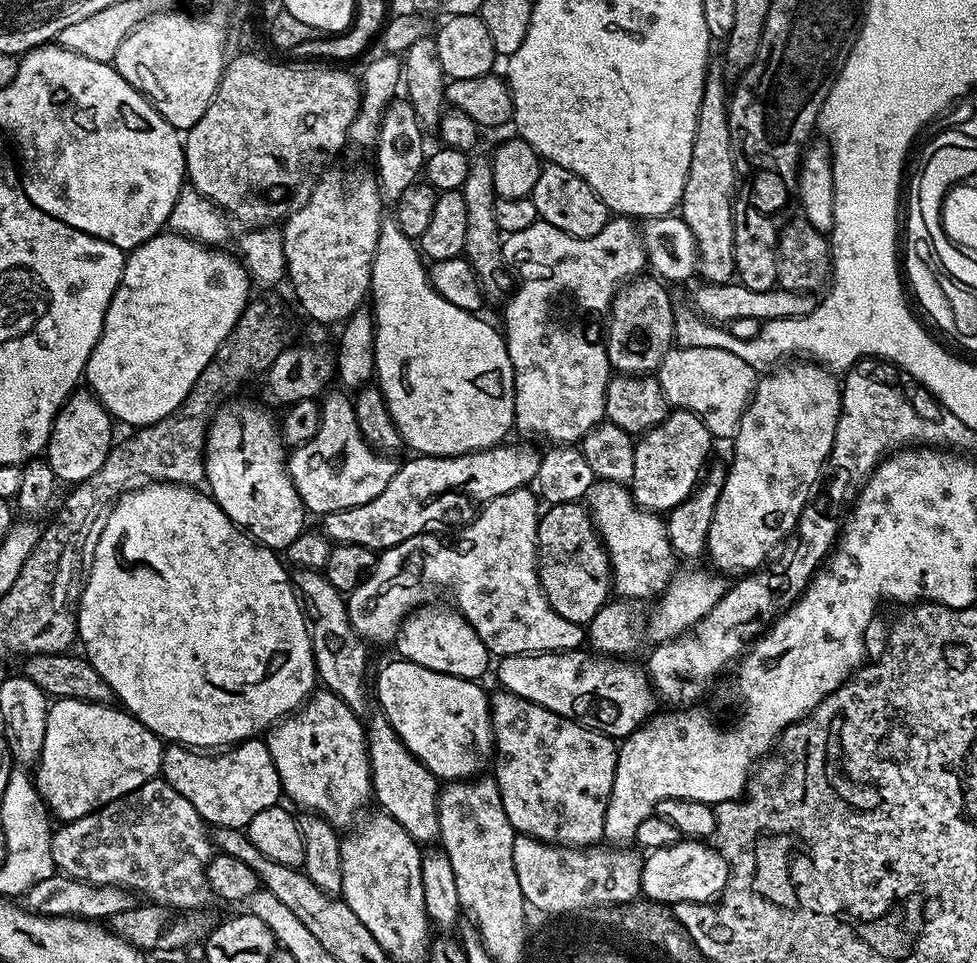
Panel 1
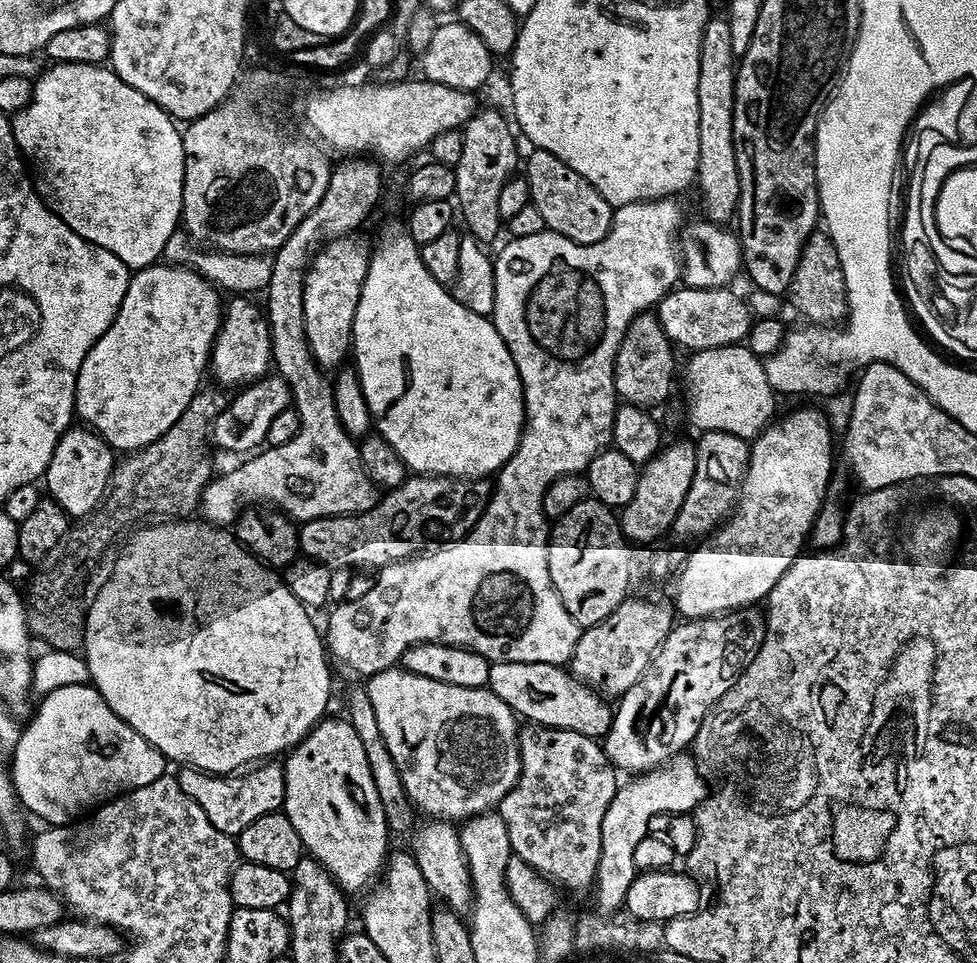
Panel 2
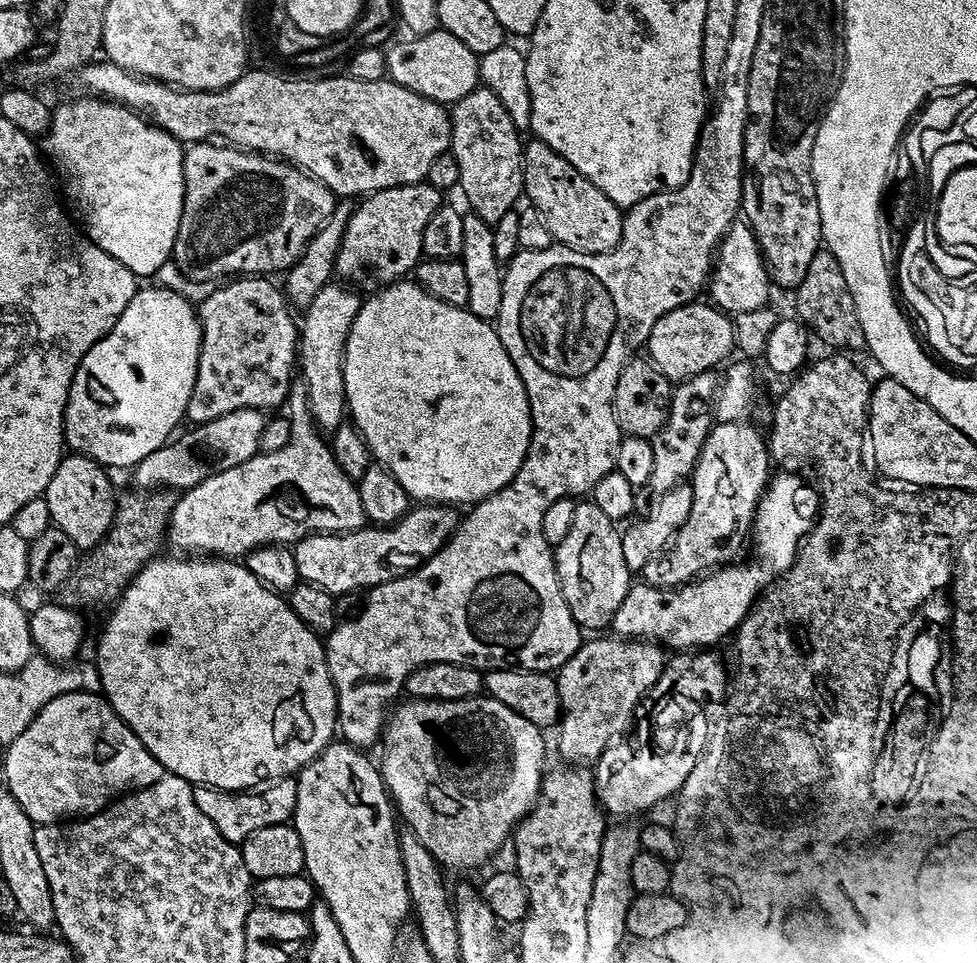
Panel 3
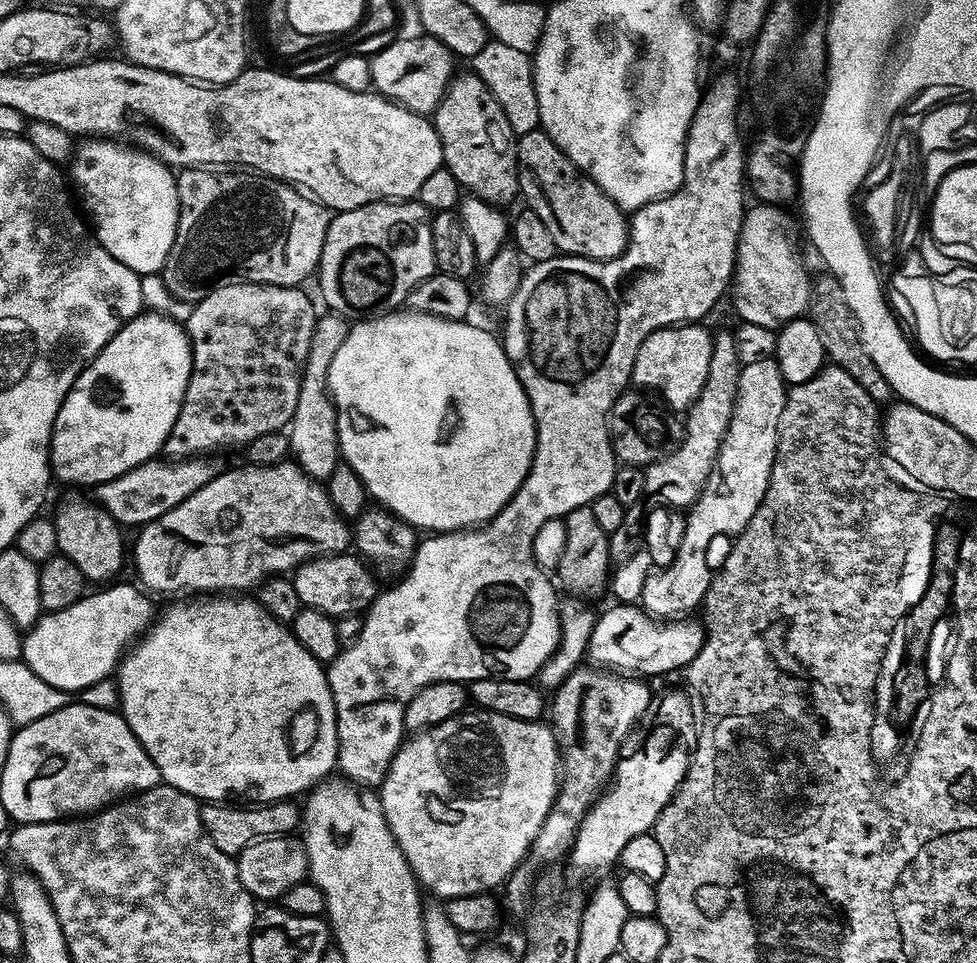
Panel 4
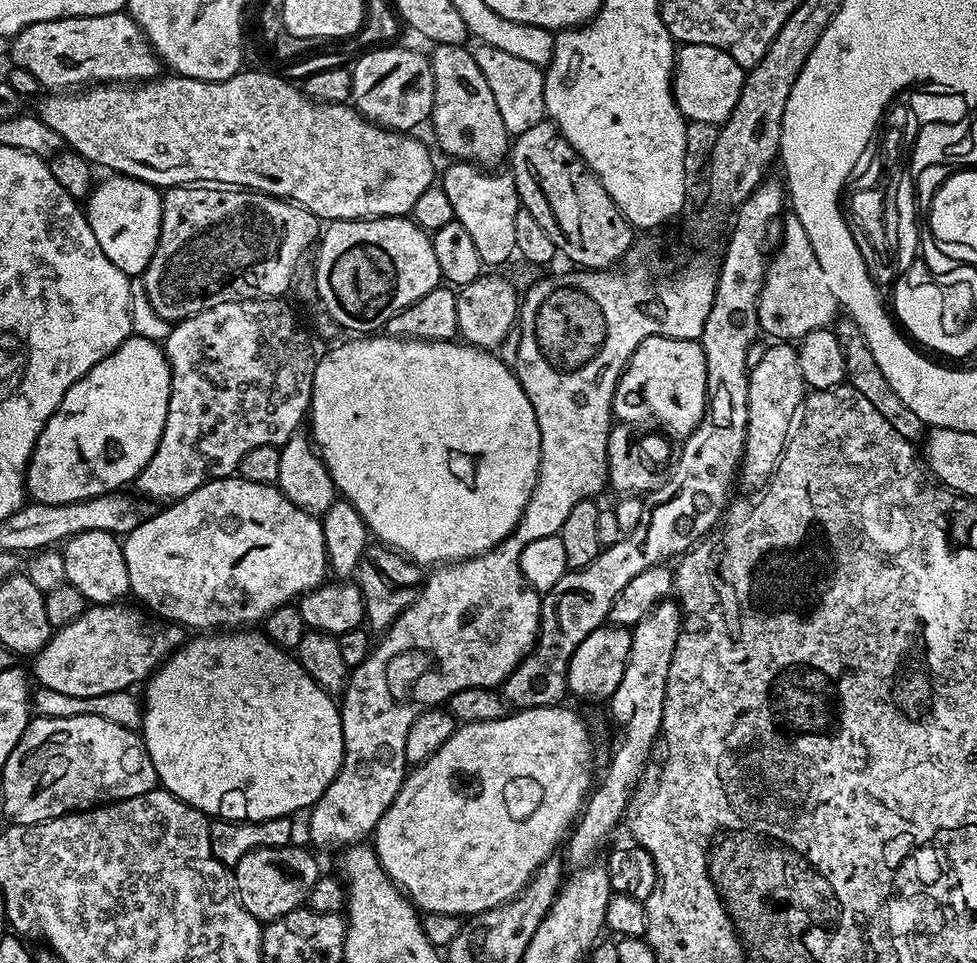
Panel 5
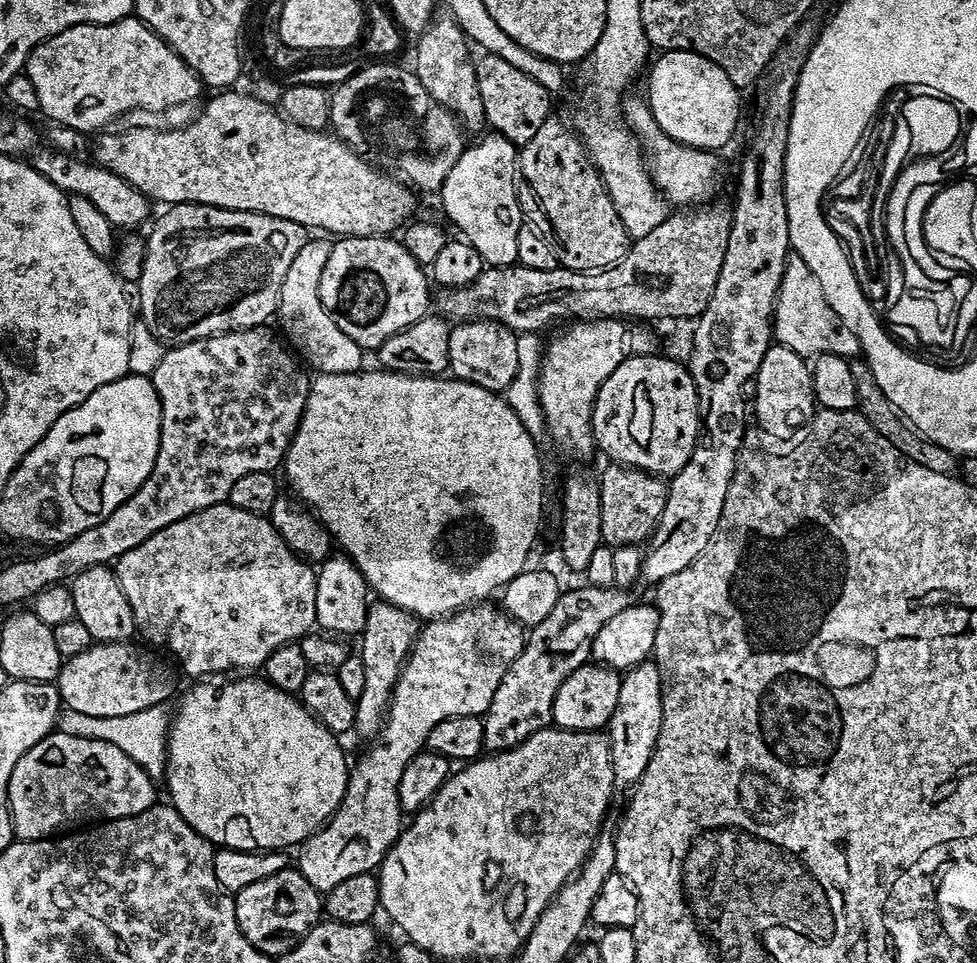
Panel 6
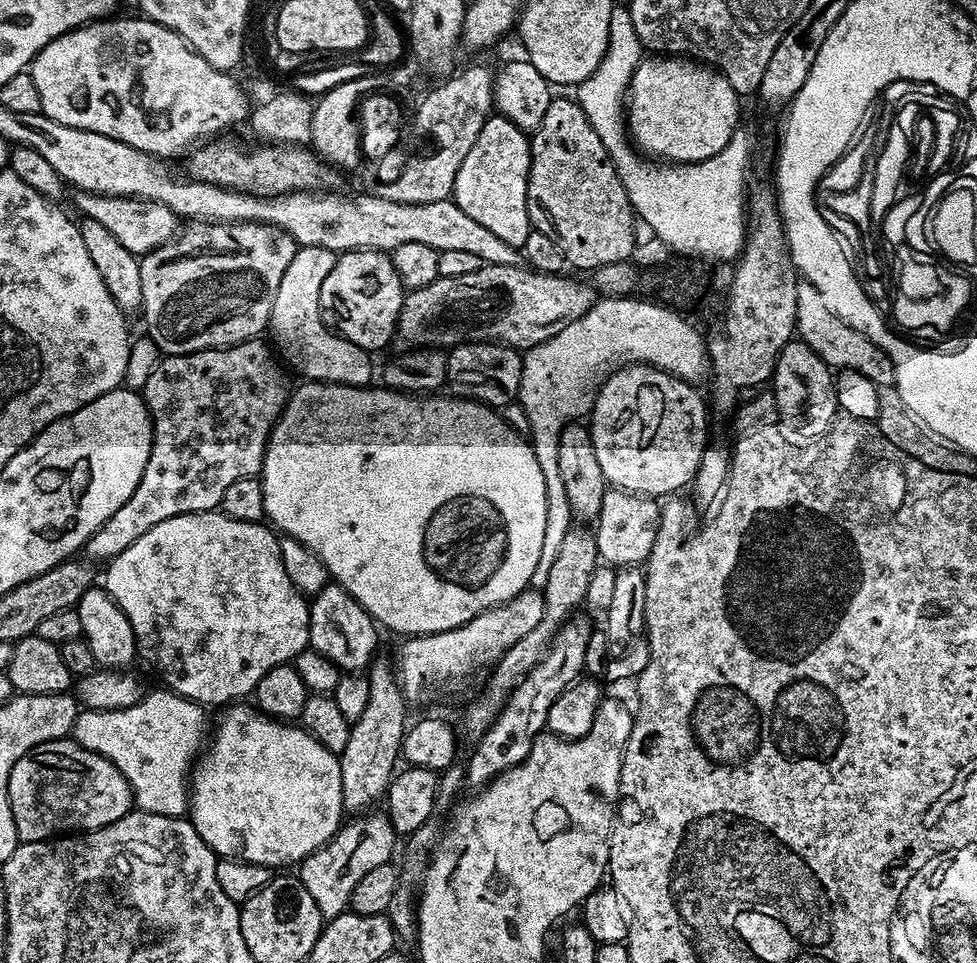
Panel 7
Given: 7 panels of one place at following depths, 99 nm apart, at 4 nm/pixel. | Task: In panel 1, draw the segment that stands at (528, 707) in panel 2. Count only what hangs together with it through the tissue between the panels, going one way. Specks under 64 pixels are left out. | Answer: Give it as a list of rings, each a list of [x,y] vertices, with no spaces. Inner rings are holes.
[[[588,650],[531,652],[499,657],[496,676],[503,691],[526,698],[605,736],[623,738],[653,715],[652,703],[658,700],[647,671],[641,665],[639,668],[628,663],[632,662],[610,662],[609,657]]]

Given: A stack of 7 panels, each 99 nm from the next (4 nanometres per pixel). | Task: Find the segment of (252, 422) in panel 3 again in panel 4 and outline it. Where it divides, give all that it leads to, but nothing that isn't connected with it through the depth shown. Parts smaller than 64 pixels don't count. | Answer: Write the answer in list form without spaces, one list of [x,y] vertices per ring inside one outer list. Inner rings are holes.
[[[207,455],[160,459],[150,459],[110,482],[95,485],[95,503],[107,510],[121,526],[127,524],[143,526],[152,520],[162,518],[162,514],[174,510],[174,506],[190,498],[190,494],[202,490],[206,482],[219,476],[222,471],[222,465],[216,461],[219,459],[209,458]]]

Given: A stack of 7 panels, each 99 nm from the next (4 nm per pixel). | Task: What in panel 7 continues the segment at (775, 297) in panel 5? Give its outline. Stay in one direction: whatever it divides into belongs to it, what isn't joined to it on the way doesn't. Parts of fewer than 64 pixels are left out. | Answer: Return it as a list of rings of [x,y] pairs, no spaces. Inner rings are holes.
[[[800,282],[797,283],[796,289],[798,290],[796,332],[799,339],[810,345],[833,369],[858,370],[862,374],[866,374],[866,378],[870,378],[870,382],[874,382],[878,386],[895,385],[894,366],[888,355],[877,344],[870,342],[861,332],[854,330],[846,322],[839,320],[830,310],[830,306],[826,306],[826,302],[822,302],[822,294],[818,294],[814,285]]]

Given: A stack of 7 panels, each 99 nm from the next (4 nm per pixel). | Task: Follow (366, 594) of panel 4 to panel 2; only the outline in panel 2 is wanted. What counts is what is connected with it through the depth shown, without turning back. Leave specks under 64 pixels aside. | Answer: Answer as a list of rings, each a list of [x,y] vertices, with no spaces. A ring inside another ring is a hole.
[[[409,475],[397,488],[385,491],[376,505],[354,515],[305,521],[298,530],[301,553],[331,569],[372,568],[403,561],[423,540],[447,542],[466,535],[484,513],[490,484],[487,479]]]

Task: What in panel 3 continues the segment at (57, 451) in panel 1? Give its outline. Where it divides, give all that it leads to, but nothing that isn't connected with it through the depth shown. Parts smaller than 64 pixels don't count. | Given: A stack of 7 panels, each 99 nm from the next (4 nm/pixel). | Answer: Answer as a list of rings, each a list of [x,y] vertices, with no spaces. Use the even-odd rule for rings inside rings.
[[[65,454],[60,458],[54,478],[46,486],[43,498],[49,507],[51,523],[62,530],[76,544],[77,549],[95,548],[106,539],[116,517],[118,492],[112,489],[112,480],[103,464],[89,456]]]

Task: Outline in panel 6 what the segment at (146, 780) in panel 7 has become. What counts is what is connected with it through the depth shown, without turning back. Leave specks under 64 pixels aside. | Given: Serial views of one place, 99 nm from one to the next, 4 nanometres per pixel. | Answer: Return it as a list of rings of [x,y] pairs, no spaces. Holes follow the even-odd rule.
[[[154,704],[149,709],[126,714],[125,717],[90,717],[89,714],[64,710],[56,717],[56,728],[66,734],[114,742],[114,746],[130,754],[130,758],[134,758],[134,762],[138,762],[138,766],[142,766],[148,776],[160,778],[164,775],[164,765],[168,758],[170,712],[166,709],[164,704]]]

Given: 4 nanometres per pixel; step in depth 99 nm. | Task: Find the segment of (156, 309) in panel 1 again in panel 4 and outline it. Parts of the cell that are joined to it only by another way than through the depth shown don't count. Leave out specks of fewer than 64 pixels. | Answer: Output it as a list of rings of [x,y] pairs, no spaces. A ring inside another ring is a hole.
[[[141,311],[139,316],[133,320],[127,320],[106,342],[106,346],[81,372],[74,382],[74,386],[66,394],[62,406],[58,410],[58,418],[54,418],[52,427],[52,451],[50,453],[50,463],[52,466],[53,477],[57,481],[61,480],[64,484],[105,484],[122,474],[126,474],[132,468],[137,468],[139,464],[144,464],[153,459],[163,449],[164,443],[168,441],[170,430],[178,418],[178,410],[184,401],[184,395],[188,389],[188,383],[192,377],[192,344],[188,341],[188,334],[185,325],[178,320],[171,320],[168,316],[163,316],[157,312]]]

